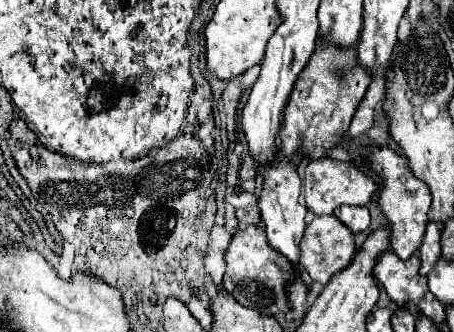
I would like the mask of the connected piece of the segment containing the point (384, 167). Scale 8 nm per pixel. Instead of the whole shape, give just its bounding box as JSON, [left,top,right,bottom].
[368,147,432,261]

